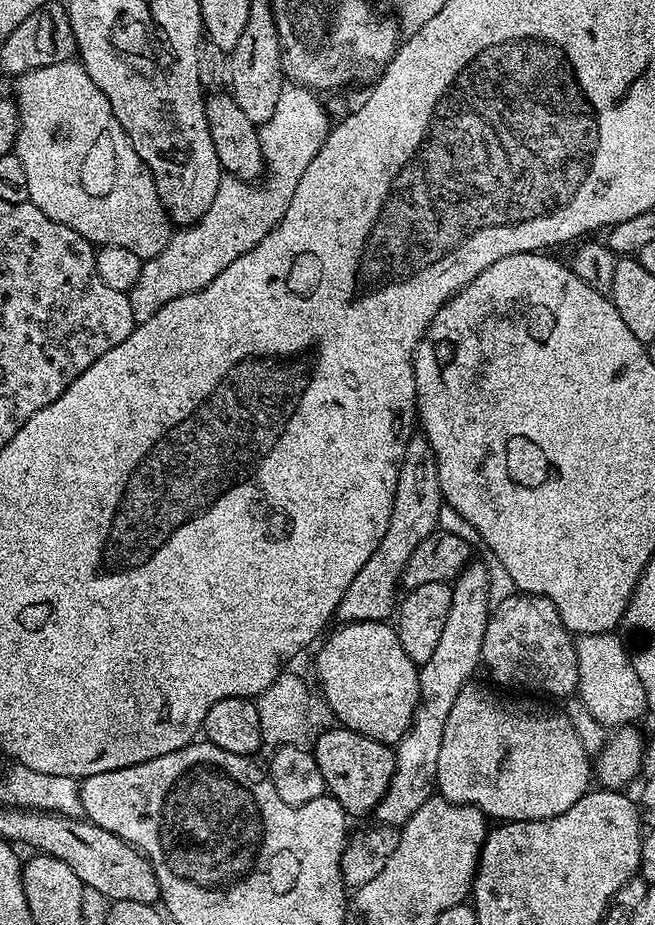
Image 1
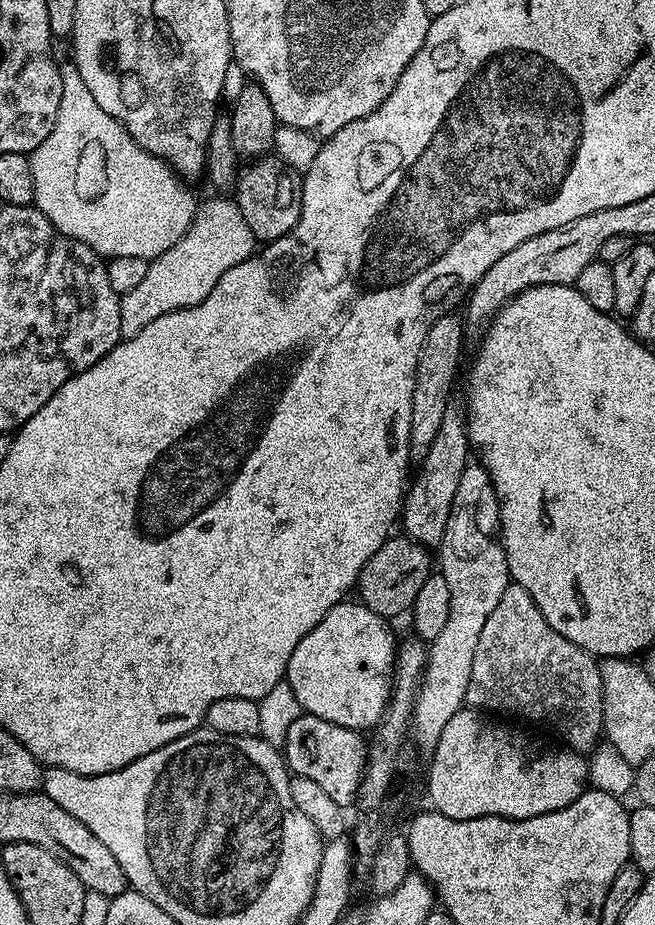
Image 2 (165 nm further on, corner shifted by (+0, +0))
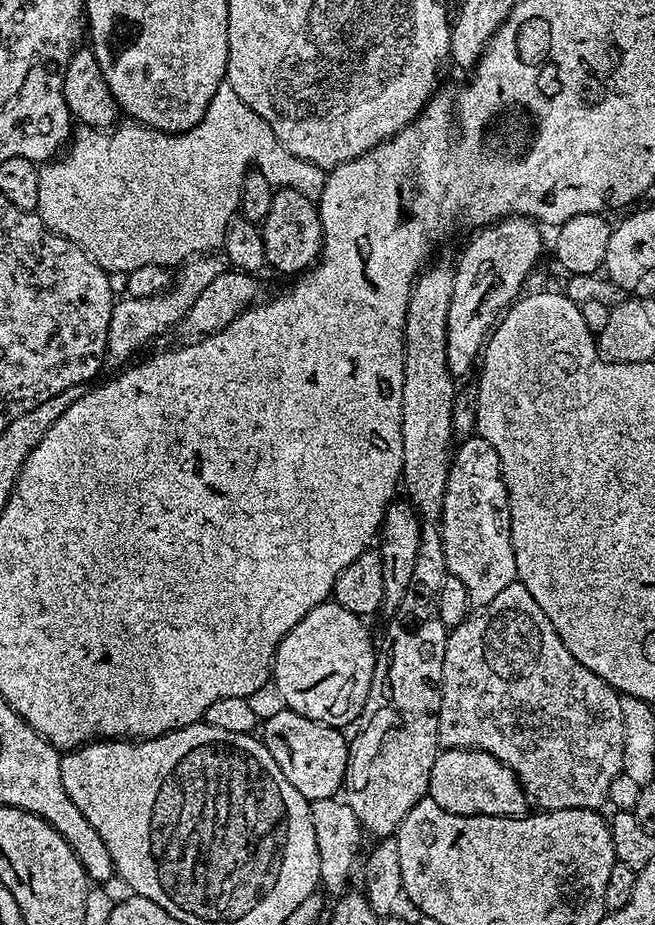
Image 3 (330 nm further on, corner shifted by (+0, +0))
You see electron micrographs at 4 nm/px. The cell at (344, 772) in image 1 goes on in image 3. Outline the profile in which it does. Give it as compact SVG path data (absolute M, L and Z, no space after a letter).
M282 711L268 720L263 721L262 739L266 750L270 750L270 754L274 758L274 762L278 762L278 770L282 770L282 774L286 774L286 782L290 782L290 786L294 786L294 790L298 790L298 794L302 794L309 802L314 800L330 800L333 799L344 787L344 775L348 769L348 750L349 741L344 740L344 732L338 728L331 728L328 724L322 722L314 722L310 718L306 718L297 712Z

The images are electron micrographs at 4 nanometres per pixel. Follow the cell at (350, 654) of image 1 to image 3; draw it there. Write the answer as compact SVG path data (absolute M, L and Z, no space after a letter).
M335 602L319 604L278 646L276 656L272 660L271 683L276 684L284 699L287 711L297 712L314 722L322 722L331 728L343 729L344 724L355 725L364 709L364 703L370 690L372 675L376 669L377 645L372 645L372 636L363 619L355 616L350 610Z

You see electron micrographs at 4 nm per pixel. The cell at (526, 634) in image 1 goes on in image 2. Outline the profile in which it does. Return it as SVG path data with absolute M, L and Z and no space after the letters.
M515 582L509 583L506 594L502 594L502 602L498 602L498 606L494 606L494 614L490 614L490 618L486 618L486 626L482 626L482 634L478 634L478 650L474 650L474 666L470 666L470 686L466 686L464 699L477 710L487 710L489 713L513 712L514 715L521 716L524 720L533 720L536 724L549 724L565 740L561 741L573 752L591 753L592 749L602 740L604 699L602 698L602 674L597 657L591 656L586 650L582 650L578 646L574 646L574 642L562 638L562 634L558 634L558 630L554 630L554 626L550 626L550 622L546 622L542 610L538 610L534 598L530 598L526 589Z

